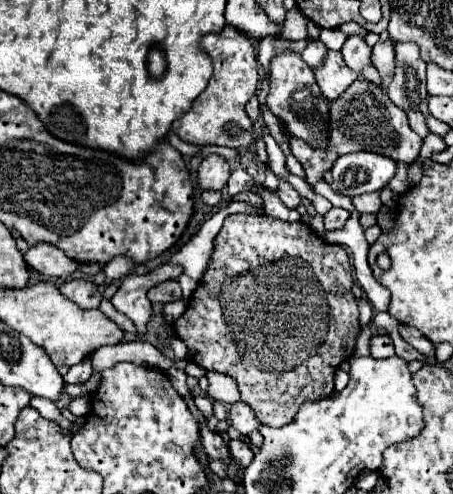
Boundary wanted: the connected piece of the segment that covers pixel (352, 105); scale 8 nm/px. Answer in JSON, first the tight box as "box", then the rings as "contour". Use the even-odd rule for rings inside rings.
{"box":[290,79,422,187],"contour":[[[356,79],[342,97],[330,101],[330,111],[328,111],[328,121],[330,121],[330,133],[328,133],[328,143],[326,147],[312,147],[310,143],[290,137],[290,151],[292,155],[302,163],[302,169],[306,173],[306,181],[310,187],[314,187],[326,171],[332,169],[334,161],[342,155],[354,153],[354,151],[372,151],[386,155],[394,161],[400,163],[412,163],[422,147],[422,139],[410,129],[408,117],[402,109],[398,109],[390,97],[386,97],[386,91],[380,89],[378,85],[366,81],[366,79]]]}

